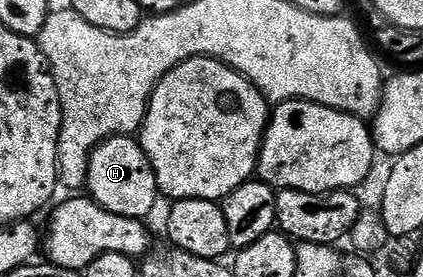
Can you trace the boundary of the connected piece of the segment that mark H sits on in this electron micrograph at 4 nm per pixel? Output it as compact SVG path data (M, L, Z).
M126 135L106 139L96 147L87 170L86 190L90 198L109 213L130 219L146 220L155 202L161 199L159 182L149 157L143 151L143 144L138 138Z

